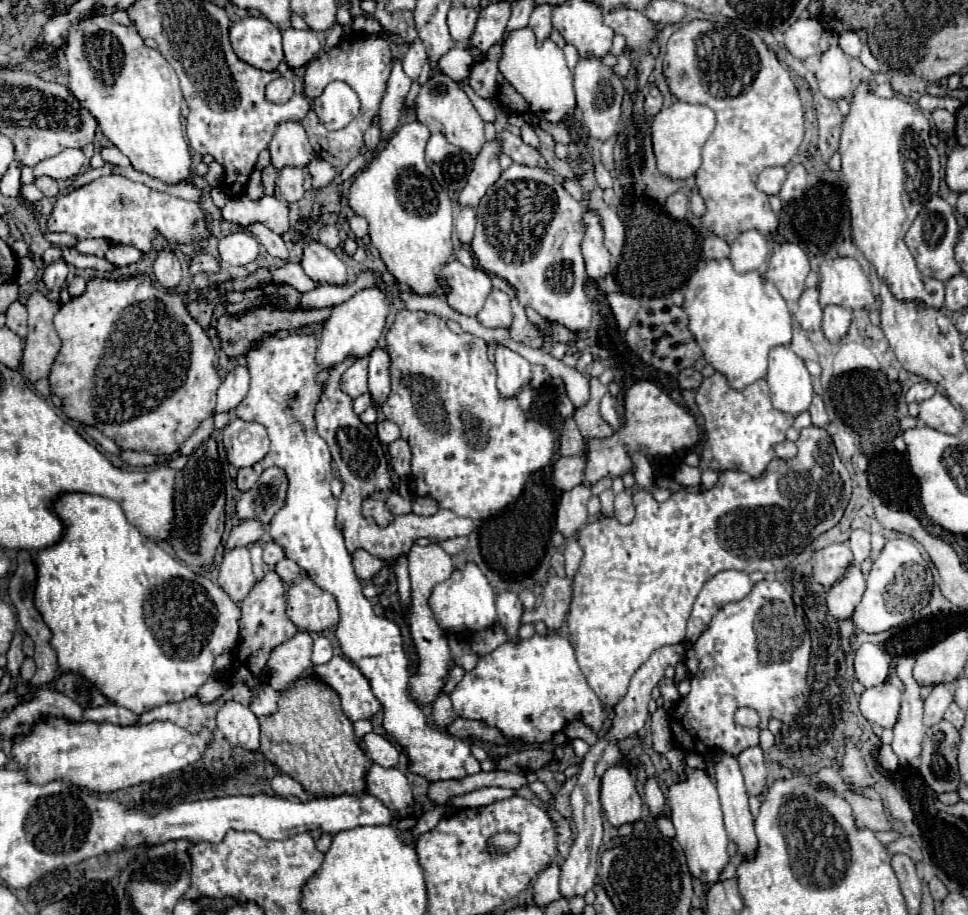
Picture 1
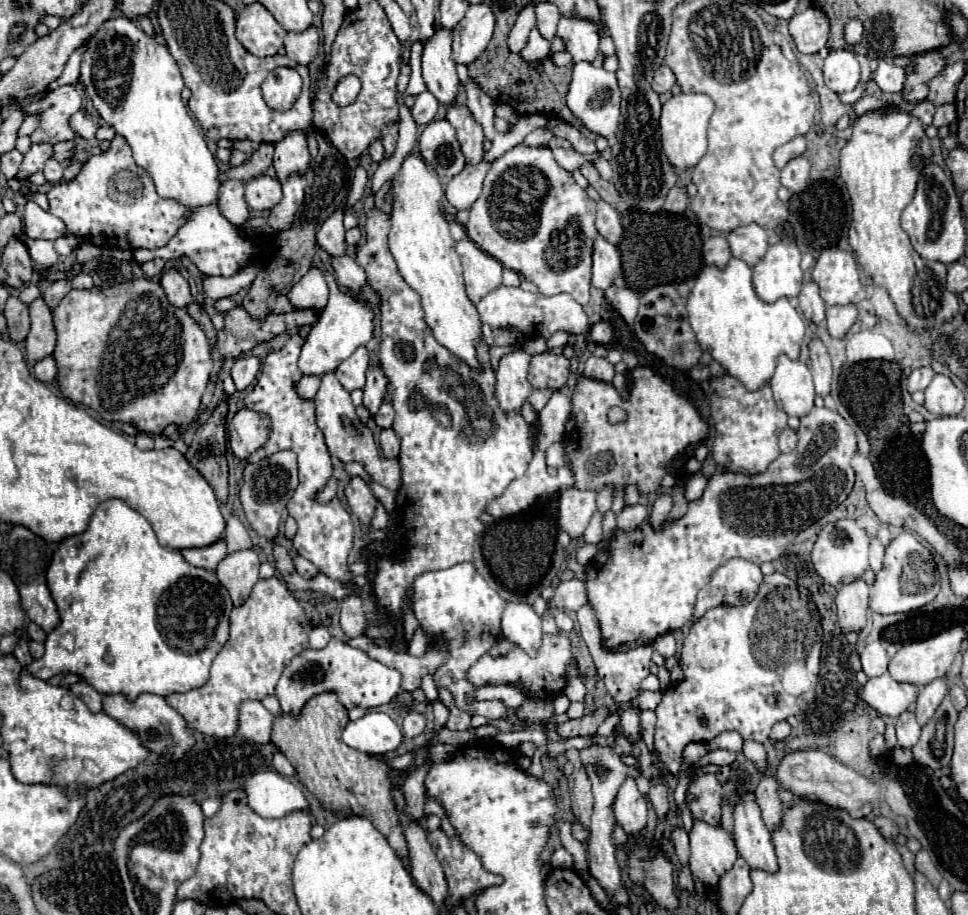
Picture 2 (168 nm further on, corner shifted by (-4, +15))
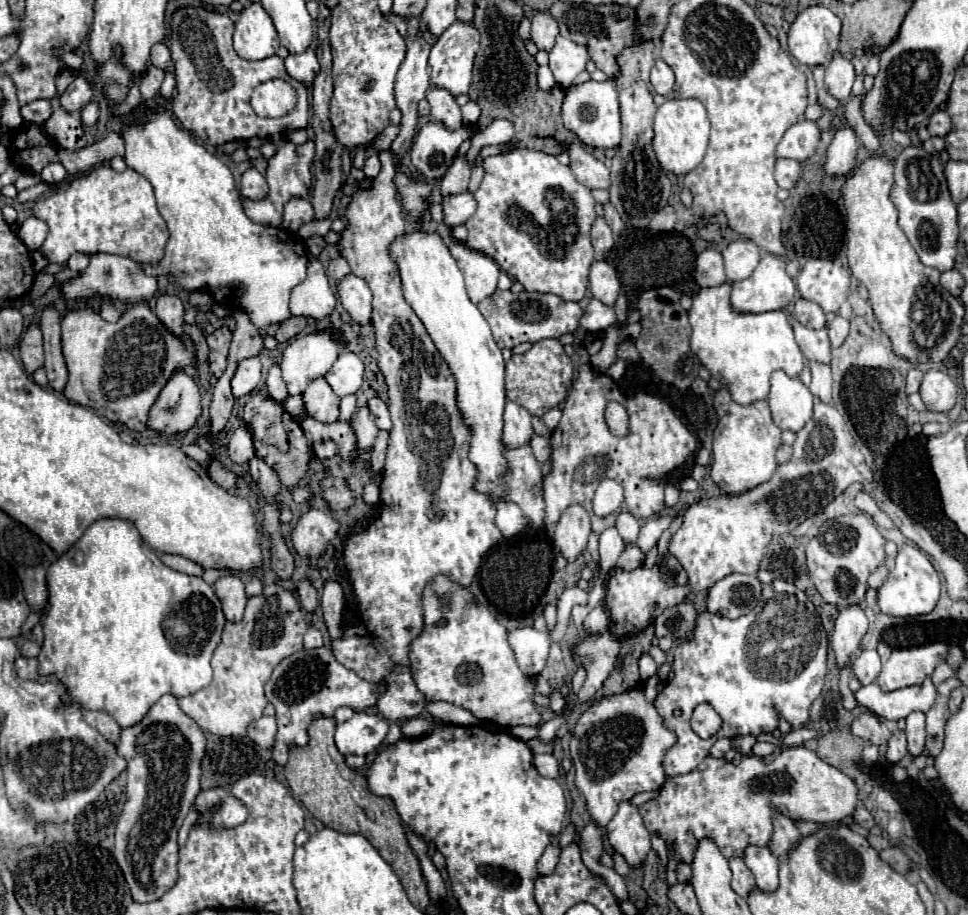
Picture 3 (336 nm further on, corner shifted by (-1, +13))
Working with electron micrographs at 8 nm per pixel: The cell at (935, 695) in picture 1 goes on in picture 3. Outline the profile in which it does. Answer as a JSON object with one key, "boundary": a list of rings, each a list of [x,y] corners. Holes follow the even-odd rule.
{"boundary":[[[914,712],[906,718],[906,738],[908,738],[908,752],[916,758],[924,750],[926,742],[926,728],[924,728],[924,714]]]}

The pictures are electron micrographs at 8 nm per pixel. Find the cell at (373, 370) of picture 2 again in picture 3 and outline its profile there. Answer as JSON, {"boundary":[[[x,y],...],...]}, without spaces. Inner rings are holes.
{"boundary":[[[364,406],[352,416],[352,426],[356,432],[356,448],[358,452],[366,452],[374,446],[374,438],[378,434],[378,428],[374,424],[374,416],[370,410]]]}

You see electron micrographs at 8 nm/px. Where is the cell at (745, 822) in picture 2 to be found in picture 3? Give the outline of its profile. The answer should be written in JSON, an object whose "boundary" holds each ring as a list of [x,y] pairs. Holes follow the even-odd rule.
{"boundary":[[[748,846],[744,862],[752,870],[758,890],[774,892],[778,888],[778,858],[768,848]]]}

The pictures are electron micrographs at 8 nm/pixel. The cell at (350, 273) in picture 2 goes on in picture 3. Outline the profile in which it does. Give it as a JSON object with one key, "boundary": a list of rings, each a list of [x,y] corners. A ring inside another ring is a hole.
{"boundary":[[[350,274],[346,276],[340,284],[338,284],[338,296],[342,300],[342,306],[348,310],[348,314],[352,316],[352,320],[360,326],[370,322],[372,316],[372,292],[368,288],[368,284]]]}

